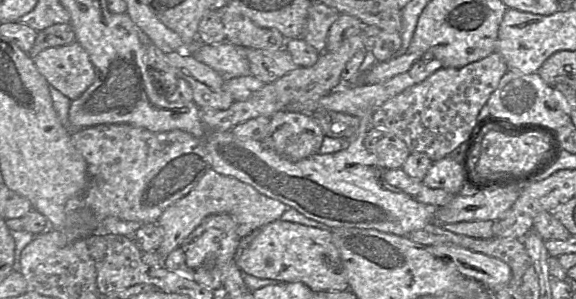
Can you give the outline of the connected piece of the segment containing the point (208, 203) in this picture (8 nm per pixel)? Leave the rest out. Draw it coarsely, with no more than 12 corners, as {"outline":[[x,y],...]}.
{"outline":[[209,169],[157,223],[165,259],[208,216],[230,214],[239,240],[287,206]]}

